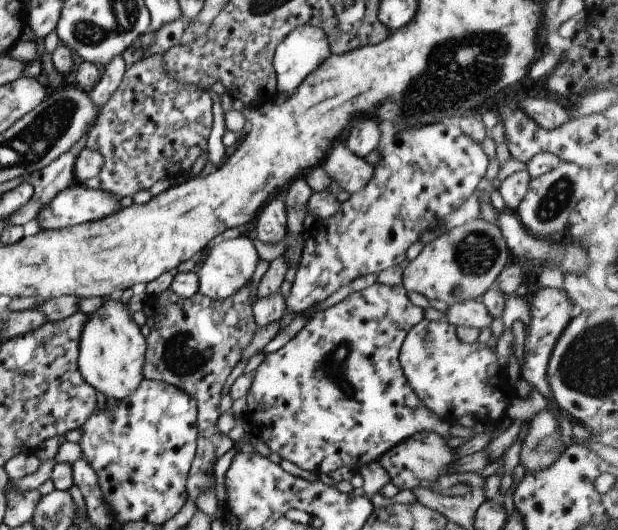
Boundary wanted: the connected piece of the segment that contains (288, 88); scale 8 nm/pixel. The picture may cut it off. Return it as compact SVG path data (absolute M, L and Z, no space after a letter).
M310 25L292 29L276 47L273 57L278 93L292 93L330 55L328 37L322 29Z

